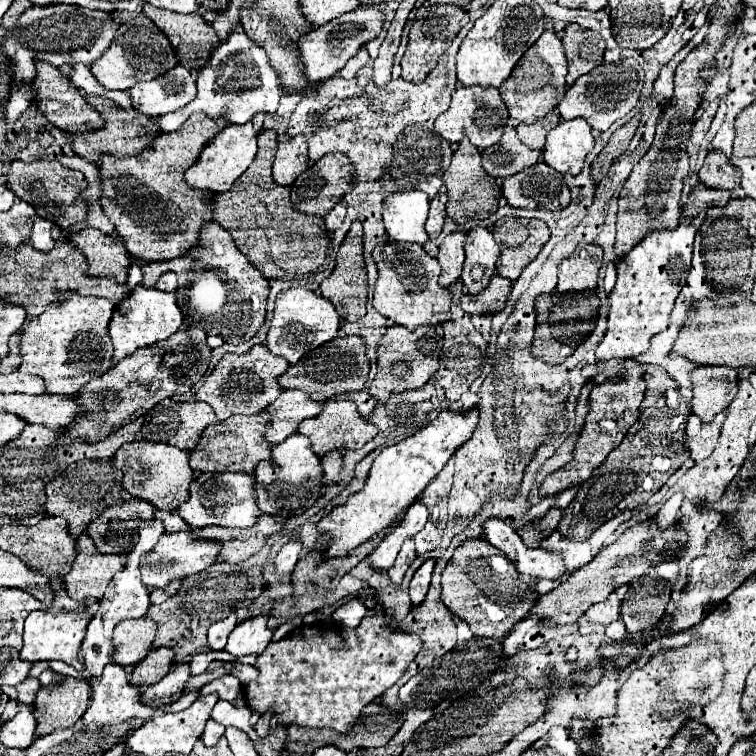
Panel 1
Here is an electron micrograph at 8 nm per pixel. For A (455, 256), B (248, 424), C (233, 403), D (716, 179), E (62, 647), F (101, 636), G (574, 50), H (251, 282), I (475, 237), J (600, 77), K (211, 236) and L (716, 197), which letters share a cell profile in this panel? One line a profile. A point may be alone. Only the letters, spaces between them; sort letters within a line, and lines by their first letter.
A
B
C
D
E
F
G
H K
I
J
L

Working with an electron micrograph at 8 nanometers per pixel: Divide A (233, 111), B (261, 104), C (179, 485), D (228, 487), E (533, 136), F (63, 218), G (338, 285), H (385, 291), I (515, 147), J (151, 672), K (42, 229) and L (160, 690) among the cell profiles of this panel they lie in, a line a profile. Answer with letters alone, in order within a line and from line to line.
A B
C
D
E
F
G
H
I
J
K
L

